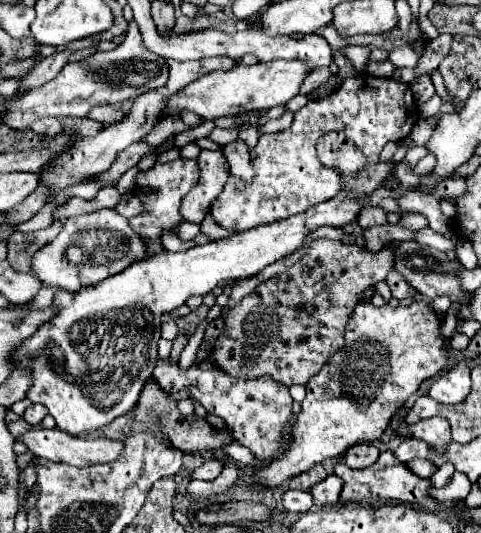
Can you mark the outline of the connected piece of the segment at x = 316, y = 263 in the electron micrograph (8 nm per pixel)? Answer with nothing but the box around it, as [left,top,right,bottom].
[212,239,394,387]

